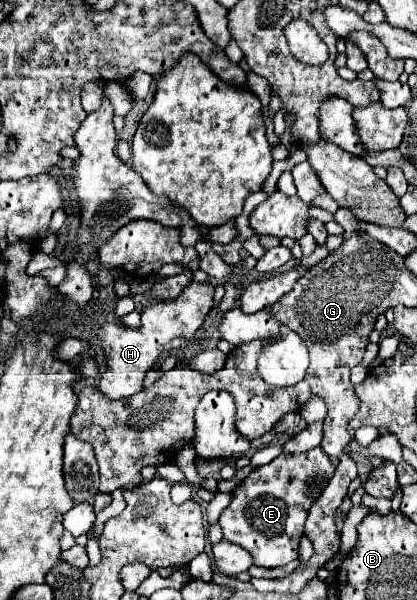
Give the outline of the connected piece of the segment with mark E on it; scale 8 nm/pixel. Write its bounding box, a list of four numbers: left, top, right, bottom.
[219,447,337,567]

